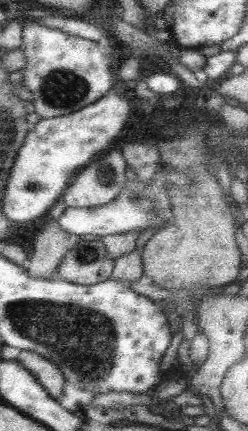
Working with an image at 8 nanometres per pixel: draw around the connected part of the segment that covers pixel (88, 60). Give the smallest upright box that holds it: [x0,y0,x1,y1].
[19,17,117,119]

